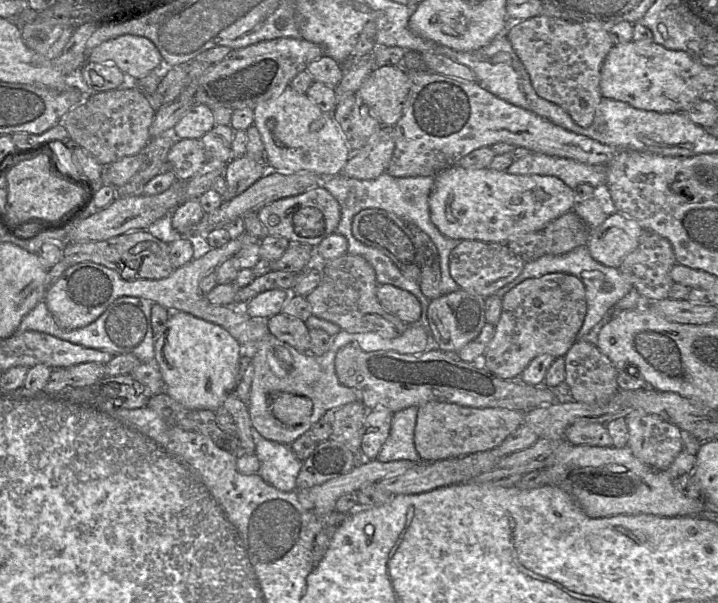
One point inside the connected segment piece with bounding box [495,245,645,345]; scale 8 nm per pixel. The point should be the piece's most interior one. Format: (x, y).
(621, 295)

